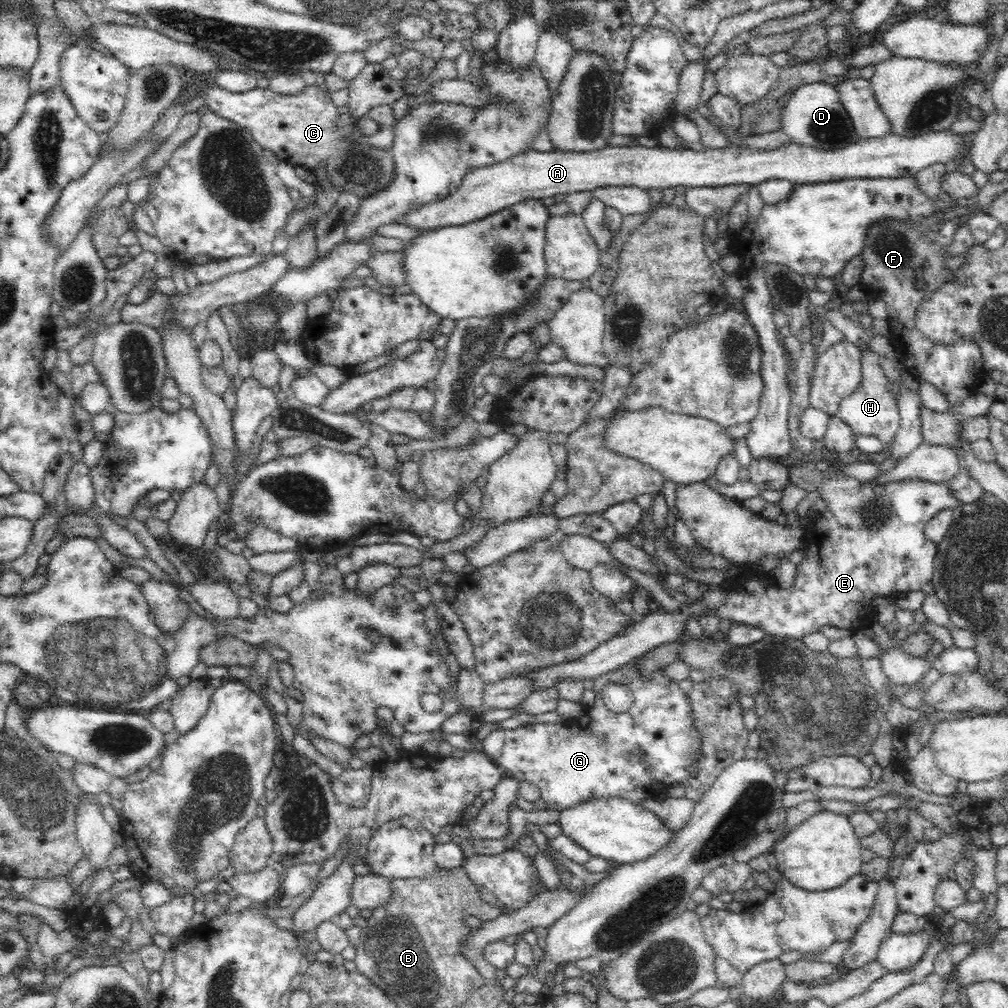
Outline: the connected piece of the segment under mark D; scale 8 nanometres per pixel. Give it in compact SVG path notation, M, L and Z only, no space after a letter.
M826 81L803 84L791 93L788 104L781 109L781 129L792 139L792 143L822 150L838 150L860 139L835 85Z

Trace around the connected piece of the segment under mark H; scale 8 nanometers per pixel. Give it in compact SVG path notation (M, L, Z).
M866 350L861 354L862 376L860 386L854 388L850 395L842 397L834 415L844 421L854 434L876 436L883 443L892 442L894 434L900 428L898 395L890 389L889 379L882 369L881 357L876 352Z

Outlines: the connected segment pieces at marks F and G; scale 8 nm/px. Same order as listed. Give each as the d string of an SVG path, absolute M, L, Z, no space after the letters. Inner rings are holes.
M937 210L937 212L934 212L932 215L929 215L928 217L926 217L926 215L924 217L921 217L920 223L912 223L912 221L908 221L908 219L906 221L894 221L894 219L883 219L878 223L872 224L867 229L866 239L862 251L859 253L859 255L863 259L863 262L865 262L865 268L864 270L862 270L861 275L861 283L866 285L865 289L869 294L868 297L882 298L882 300L884 300L884 303L886 303L886 310L889 314L888 319L890 323L890 334L888 334L888 338L894 349L894 357L897 359L898 362L904 365L904 370L907 370L909 373L912 373L914 376L916 376L917 380L922 379L934 385L934 387L936 387L936 389L938 389L940 393L944 394L944 396L946 396L946 401L948 401L949 411L950 409L953 409L954 407L961 405L968 395L978 392L977 390L979 388L979 385L984 380L984 377L987 375L988 371L984 368L984 360L981 356L981 349L976 342L973 342L967 337L959 337L952 345L940 345L938 343L934 343L934 341L932 341L932 339L928 338L927 336L924 336L915 323L915 312L918 310L920 303L926 300L926 298L932 296L932 294L935 294L936 290L939 290L942 286L944 286L944 284L950 282L950 272L955 273L954 270L950 270L950 268L948 268L945 265L945 261L947 258L950 258L950 254L947 251L949 250L949 247L951 246L951 243L954 240L959 226L957 226L953 221L943 220L943 215L944 214L942 212Z
M632 658L630 662L626 662L624 666L616 668L614 672L606 672L606 674L602 674L602 676L596 676L596 678L594 678L594 688L592 689L596 695L595 704L592 707L585 706L584 710L582 710L577 717L567 720L562 724L544 724L538 722L538 724L528 723L515 730L504 730L504 728L492 730L492 732L482 740L482 752L492 759L493 762L496 762L496 765L500 767L503 772L510 771L514 775L514 779L517 779L519 782L530 782L530 784L537 786L540 789L542 800L545 800L550 809L564 810L564 808L573 807L576 803L610 797L625 798L636 804L639 804L644 799L663 798L666 790L672 786L672 784L688 782L690 778L694 778L694 776L698 774L696 762L698 762L700 756L702 756L702 735L700 735L700 731L696 729L696 717L694 717L694 711L692 711L690 701L688 701L690 696L682 690L678 681L670 681L668 676L666 676L664 668L660 668L660 670L656 670L656 672L652 672L647 678L643 678L639 671L639 666L637 666L638 660L639 658ZM609 683L628 686L630 691L634 694L634 704L632 704L632 708L630 708L627 713L616 714L607 710L601 693L602 688Z

